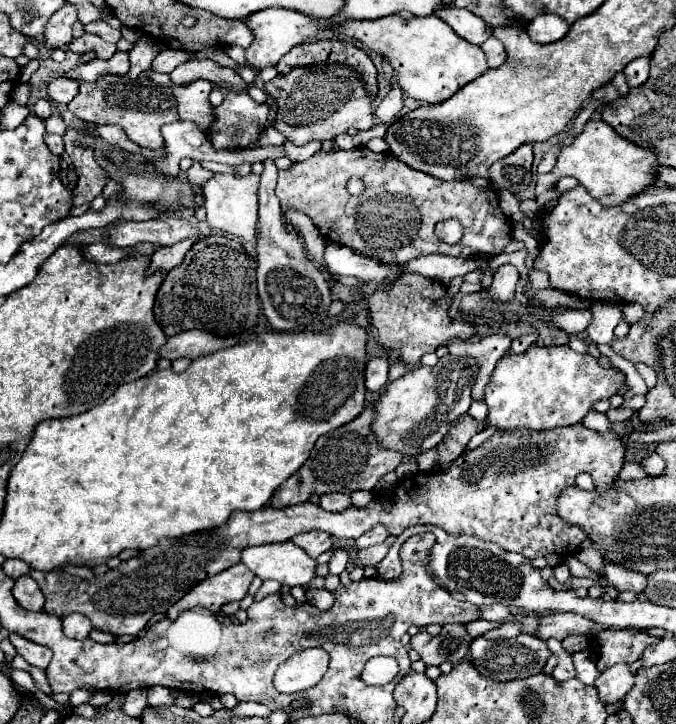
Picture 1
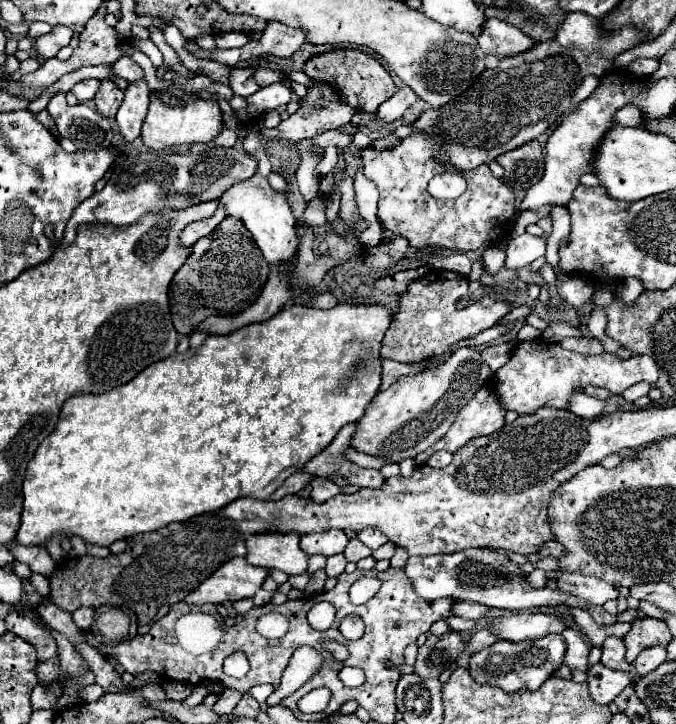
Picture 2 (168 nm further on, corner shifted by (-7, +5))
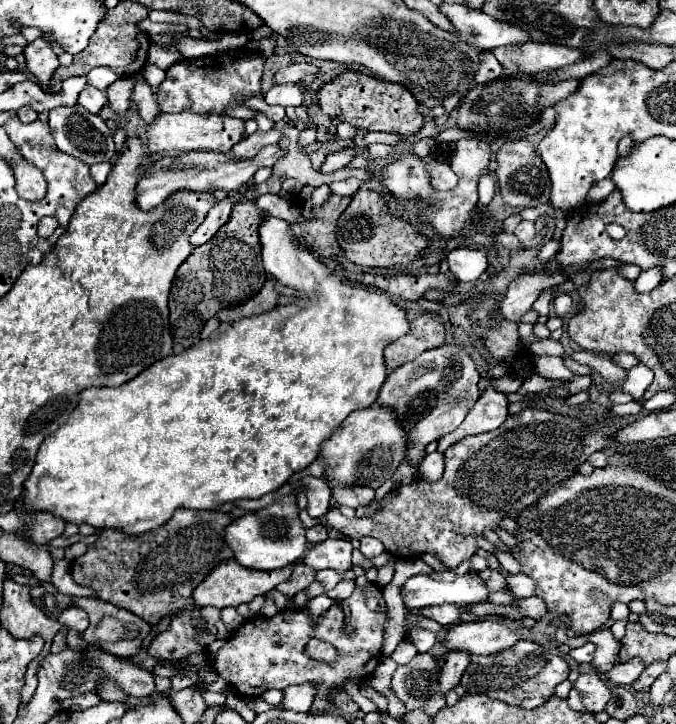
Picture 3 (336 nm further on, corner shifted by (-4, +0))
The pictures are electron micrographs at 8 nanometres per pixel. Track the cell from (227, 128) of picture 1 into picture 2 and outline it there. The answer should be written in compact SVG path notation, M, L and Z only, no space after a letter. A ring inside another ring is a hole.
M277 82L249 96L249 104L255 104L255 116L259 116L261 112L275 110L279 104L287 104L291 100L291 94L293 92L285 82Z

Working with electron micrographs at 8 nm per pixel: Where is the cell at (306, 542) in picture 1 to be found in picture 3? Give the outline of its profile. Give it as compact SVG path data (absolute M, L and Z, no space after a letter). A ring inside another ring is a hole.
M326 539L322 543L310 545L302 557L302 561L316 571L320 569L336 569L348 571L352 567L352 543L346 539Z

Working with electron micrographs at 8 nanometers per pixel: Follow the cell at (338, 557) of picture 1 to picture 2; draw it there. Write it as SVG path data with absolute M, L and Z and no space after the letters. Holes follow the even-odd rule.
M335 554L335 556L331 556L331 558L327 558L327 566L325 566L325 574L329 576L329 578L337 578L343 570L345 570L345 564L347 564L347 560L345 560L345 556L343 554Z

